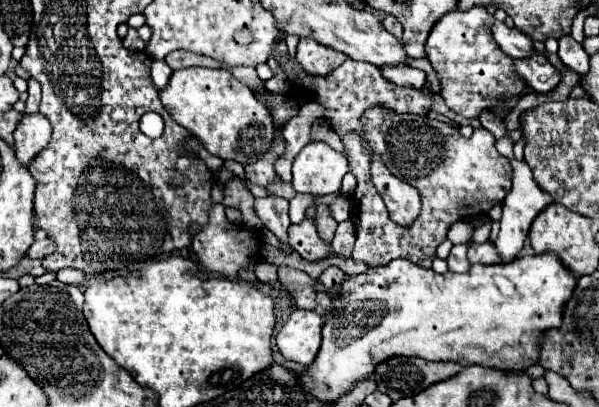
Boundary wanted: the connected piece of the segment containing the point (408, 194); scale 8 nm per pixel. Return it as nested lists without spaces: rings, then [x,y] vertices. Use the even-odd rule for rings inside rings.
[[[376,153],[372,155],[370,173],[372,173],[372,183],[374,183],[376,191],[382,195],[382,199],[388,207],[390,219],[402,227],[410,227],[416,221],[416,217],[420,215],[418,191],[412,185],[408,185],[406,181],[394,177]]]

